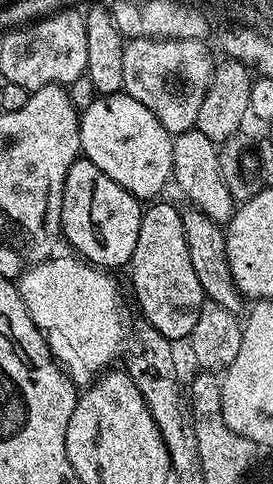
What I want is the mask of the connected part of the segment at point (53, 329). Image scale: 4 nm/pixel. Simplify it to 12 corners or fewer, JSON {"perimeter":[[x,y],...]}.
{"perimeter":[[53,257],[19,276],[52,356],[83,389],[130,318],[107,270]]}

